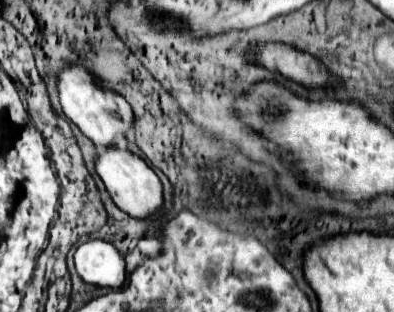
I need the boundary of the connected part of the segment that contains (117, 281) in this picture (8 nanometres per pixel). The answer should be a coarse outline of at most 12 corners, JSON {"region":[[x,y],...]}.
{"region":[[103,239],[75,251],[85,283],[117,289],[123,255]]}

